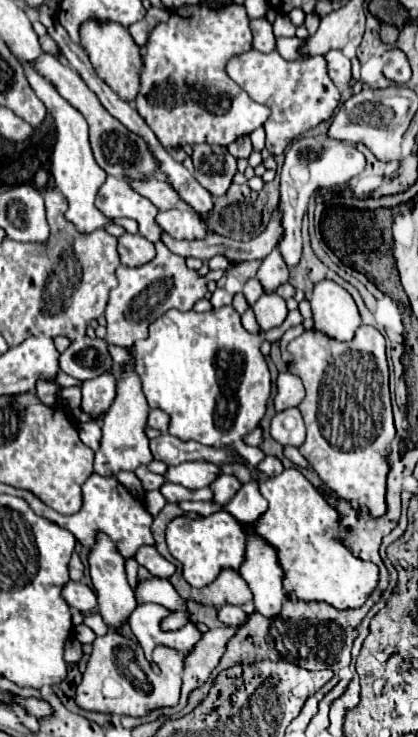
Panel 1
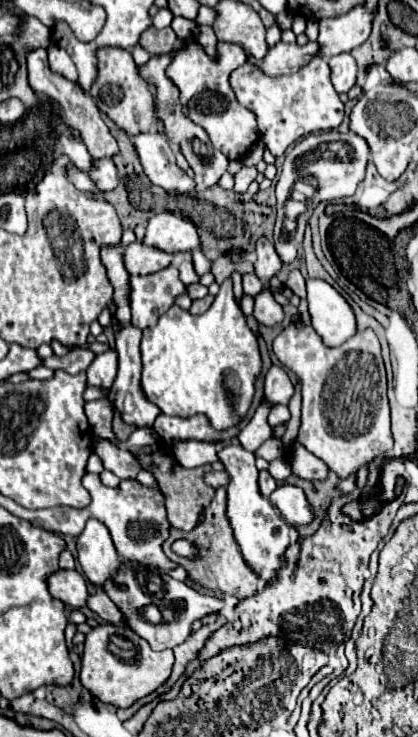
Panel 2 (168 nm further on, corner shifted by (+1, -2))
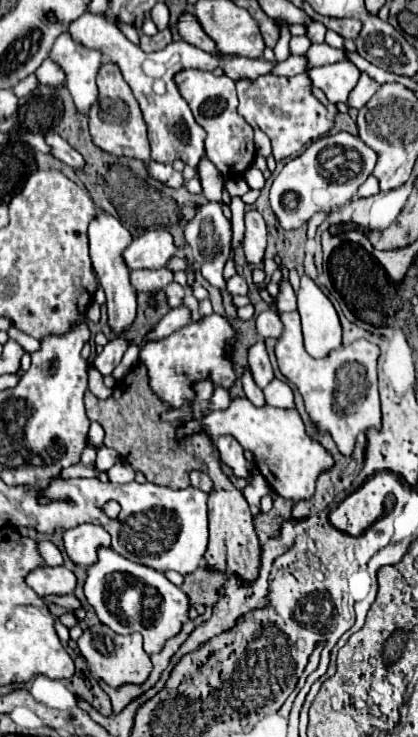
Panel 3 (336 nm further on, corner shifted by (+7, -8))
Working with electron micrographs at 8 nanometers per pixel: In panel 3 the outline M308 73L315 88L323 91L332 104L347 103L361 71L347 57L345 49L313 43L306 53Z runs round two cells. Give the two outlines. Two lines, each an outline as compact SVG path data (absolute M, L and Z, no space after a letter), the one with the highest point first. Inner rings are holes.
M313 43L309 45L306 53L308 69L333 64L334 62L342 62L348 60L347 51L345 49L332 48L329 44Z
M348 59L310 68L308 73L313 86L323 91L329 102L339 104L347 103L349 93L359 81L361 71Z

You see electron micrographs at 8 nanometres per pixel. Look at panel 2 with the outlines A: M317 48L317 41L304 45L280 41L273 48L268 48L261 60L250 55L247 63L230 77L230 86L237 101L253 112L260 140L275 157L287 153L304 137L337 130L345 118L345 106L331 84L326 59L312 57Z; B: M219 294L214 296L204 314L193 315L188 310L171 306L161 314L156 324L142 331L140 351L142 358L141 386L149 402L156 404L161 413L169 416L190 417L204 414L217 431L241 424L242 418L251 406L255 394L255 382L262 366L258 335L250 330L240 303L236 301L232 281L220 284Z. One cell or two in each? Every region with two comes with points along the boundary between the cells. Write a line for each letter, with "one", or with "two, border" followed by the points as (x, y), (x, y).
A: two, border (312, 58), (295, 71), (281, 75), (263, 74), (247, 63)
B: one

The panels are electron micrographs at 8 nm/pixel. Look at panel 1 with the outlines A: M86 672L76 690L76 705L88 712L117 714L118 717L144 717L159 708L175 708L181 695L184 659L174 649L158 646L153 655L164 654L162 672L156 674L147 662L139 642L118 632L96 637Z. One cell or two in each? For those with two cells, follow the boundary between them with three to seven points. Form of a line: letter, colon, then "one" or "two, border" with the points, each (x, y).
A: one

